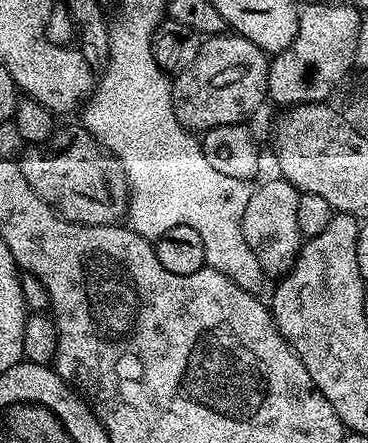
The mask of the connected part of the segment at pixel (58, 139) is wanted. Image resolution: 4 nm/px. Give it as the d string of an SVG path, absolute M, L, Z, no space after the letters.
M83 127L58 128L43 143L25 145L19 164L35 195L75 225L116 225L129 212L129 184L123 167Z

